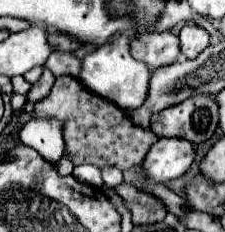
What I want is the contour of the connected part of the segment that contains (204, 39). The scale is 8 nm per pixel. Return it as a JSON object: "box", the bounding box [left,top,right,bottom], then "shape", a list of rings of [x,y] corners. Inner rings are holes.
{"box":[179,25,209,59],"shape":[[[185,25],[181,29],[179,39],[181,39],[181,53],[187,59],[197,57],[209,45],[209,33],[199,25]]]}

